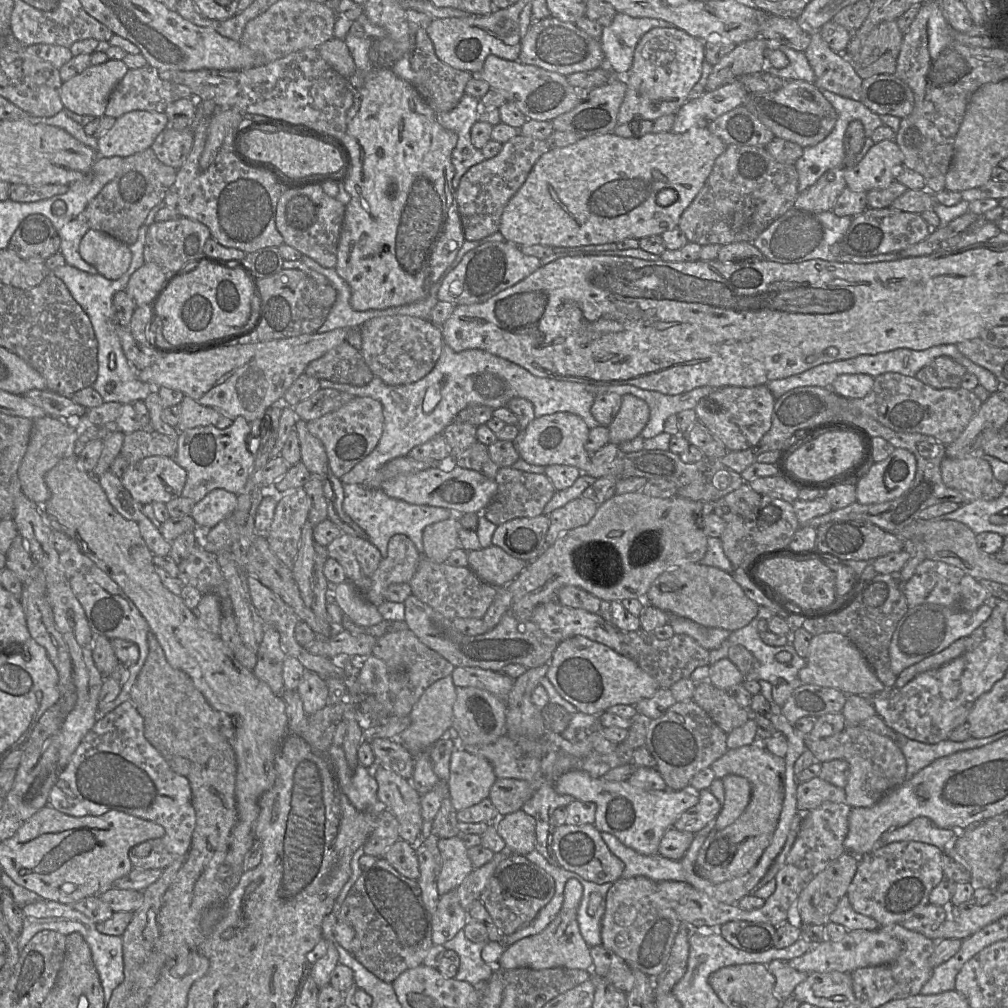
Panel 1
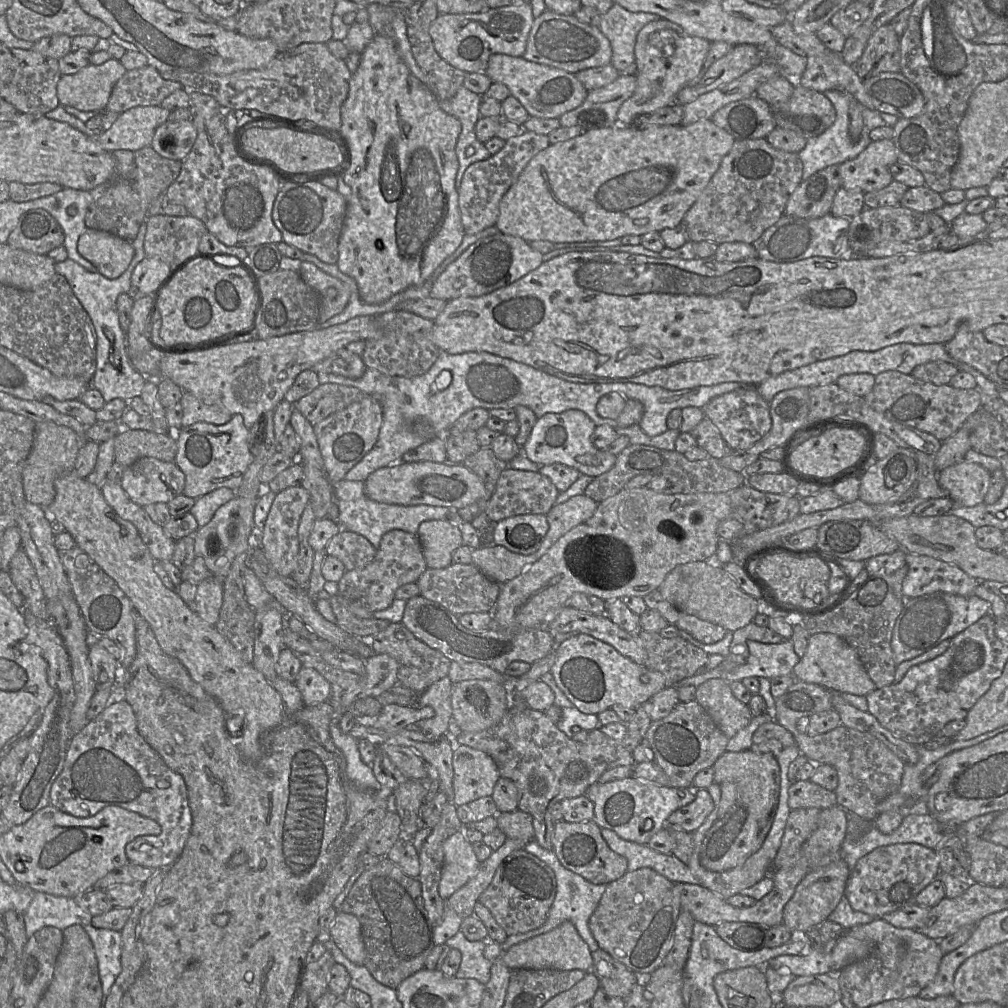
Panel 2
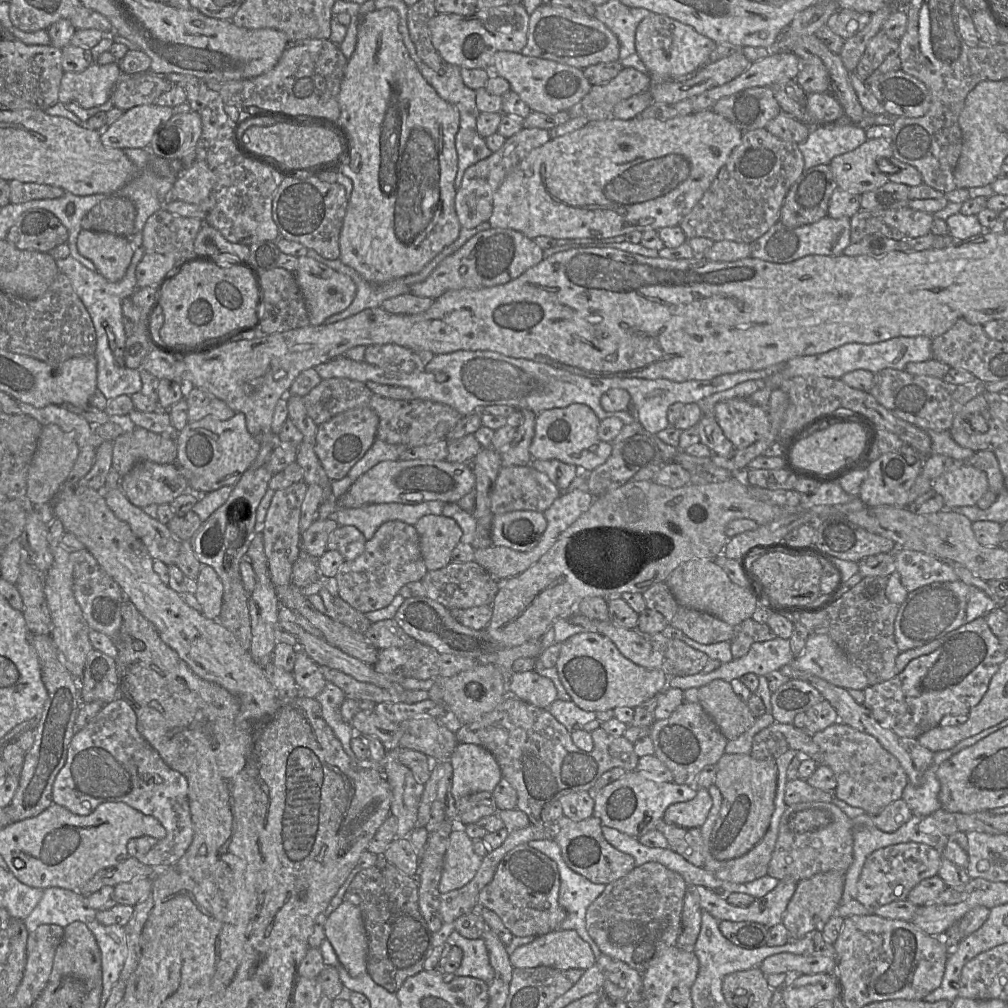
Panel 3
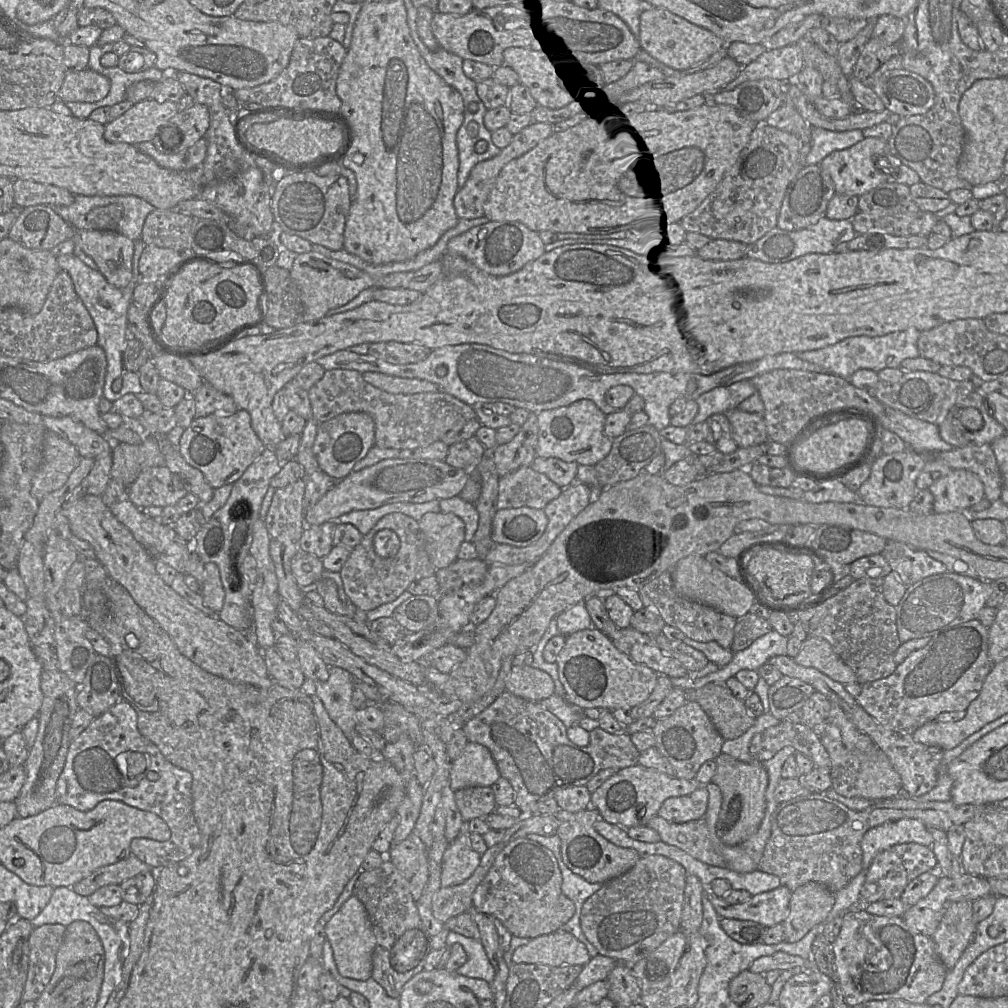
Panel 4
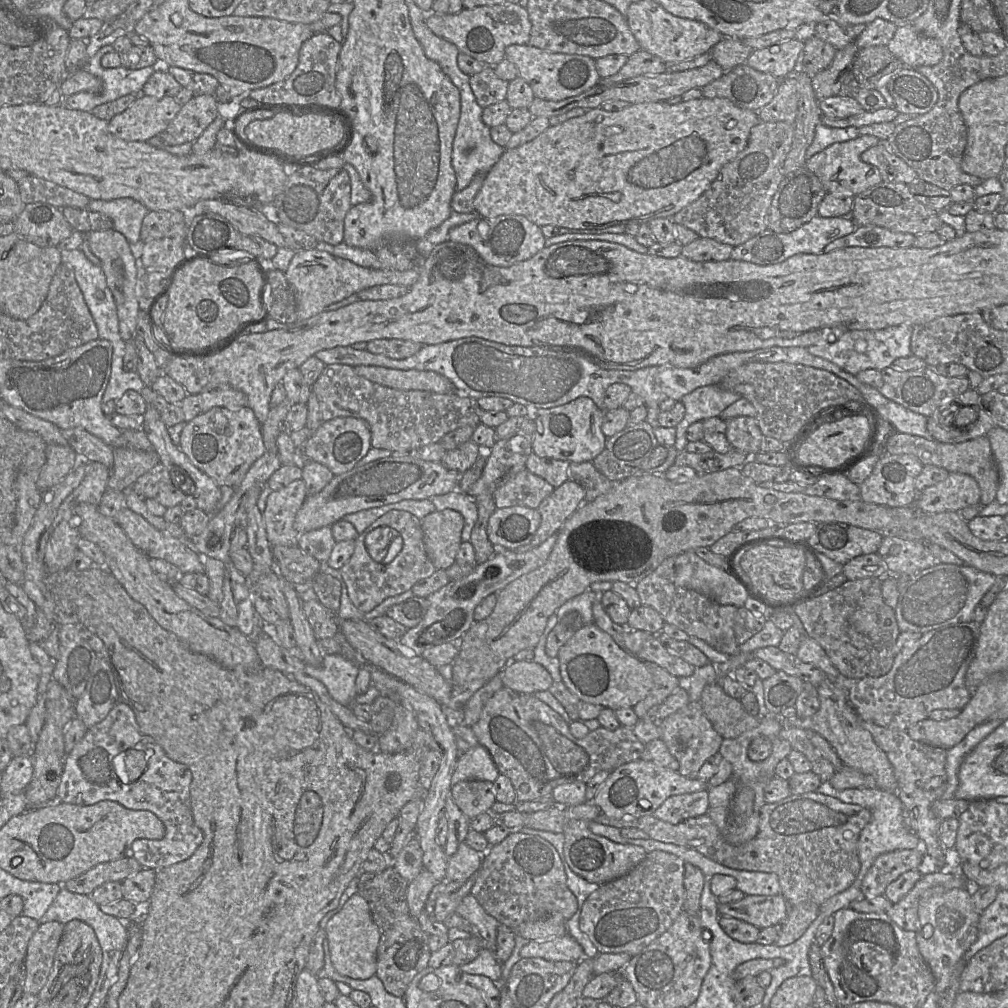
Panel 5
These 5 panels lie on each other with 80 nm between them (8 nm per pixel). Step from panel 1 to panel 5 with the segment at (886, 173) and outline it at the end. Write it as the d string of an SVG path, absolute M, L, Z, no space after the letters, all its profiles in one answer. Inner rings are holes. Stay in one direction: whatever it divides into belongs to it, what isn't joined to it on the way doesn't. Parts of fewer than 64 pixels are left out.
M860 135L849 141L834 143L808 158L805 167L819 178L827 193L855 197L882 182L878 168L861 160L861 154L879 142L876 136Z

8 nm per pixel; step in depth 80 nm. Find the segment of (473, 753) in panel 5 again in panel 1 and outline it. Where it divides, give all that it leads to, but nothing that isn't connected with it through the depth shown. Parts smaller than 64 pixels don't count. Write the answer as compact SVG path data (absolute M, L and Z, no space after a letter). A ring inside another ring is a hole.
M462 748L452 752L447 788L451 804L457 812L489 797L496 779L492 765L484 757Z

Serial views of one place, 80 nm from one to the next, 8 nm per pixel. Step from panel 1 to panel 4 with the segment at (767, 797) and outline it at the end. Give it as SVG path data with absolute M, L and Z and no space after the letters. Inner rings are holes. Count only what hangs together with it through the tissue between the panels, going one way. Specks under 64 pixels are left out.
M721 753L716 759L716 771L711 782L716 784L722 793L722 806L717 821L717 834L720 840L728 845L738 845L752 836L760 827L766 811L766 790L768 773L762 765L742 762L734 757Z

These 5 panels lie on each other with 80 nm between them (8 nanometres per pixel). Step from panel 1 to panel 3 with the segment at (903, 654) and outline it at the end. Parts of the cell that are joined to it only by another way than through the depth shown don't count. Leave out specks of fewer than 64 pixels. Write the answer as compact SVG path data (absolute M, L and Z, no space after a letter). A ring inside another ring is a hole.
M961 580L933 582L908 592L899 606L894 622L894 634L900 652L941 639L947 633L979 617L985 617L991 608L991 599L976 586Z

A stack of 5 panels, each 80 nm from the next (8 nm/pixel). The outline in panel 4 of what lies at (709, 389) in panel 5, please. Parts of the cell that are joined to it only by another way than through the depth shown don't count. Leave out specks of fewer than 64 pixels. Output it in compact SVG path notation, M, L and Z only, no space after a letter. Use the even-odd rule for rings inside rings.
M741 380L729 386L719 386L705 392L695 400L698 412L691 424L703 423L714 414L725 414L737 408L742 401L755 392L756 388L750 380Z

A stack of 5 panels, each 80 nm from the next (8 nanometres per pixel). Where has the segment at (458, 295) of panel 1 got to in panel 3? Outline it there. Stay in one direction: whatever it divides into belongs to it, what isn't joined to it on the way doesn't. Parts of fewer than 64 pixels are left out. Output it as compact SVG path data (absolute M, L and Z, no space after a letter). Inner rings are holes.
M489 228L471 237L456 252L445 257L421 282L411 286L416 296L436 299L449 290L481 289L505 284L544 259L544 250L534 240L512 229Z

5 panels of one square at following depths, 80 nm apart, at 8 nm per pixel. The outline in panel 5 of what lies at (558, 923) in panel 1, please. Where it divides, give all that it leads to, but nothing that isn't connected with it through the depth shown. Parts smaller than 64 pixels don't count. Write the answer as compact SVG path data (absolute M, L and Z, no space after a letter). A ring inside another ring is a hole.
M565 935L550 940L530 940L520 951L521 958L542 958L548 961L579 962L584 958L581 945Z

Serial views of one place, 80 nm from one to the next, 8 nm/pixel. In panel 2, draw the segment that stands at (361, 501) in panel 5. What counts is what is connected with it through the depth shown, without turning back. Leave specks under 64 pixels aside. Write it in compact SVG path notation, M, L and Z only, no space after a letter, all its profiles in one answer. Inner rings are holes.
M399 461L372 472L364 481L364 493L380 503L403 506L423 504L459 510L480 501L485 495L485 486L479 476L463 464Z

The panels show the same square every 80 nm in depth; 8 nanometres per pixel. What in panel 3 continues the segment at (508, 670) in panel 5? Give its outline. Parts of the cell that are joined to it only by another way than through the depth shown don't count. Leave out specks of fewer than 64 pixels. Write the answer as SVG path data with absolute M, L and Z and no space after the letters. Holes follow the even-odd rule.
M531 670L513 673L507 693L533 706L547 709L557 699L553 682Z

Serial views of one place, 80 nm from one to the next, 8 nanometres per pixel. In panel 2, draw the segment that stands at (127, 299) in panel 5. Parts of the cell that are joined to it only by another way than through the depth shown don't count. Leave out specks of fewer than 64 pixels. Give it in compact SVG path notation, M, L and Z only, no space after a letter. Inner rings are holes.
M89 228L79 236L77 251L96 267L98 273L108 279L122 275L134 256L131 241Z

